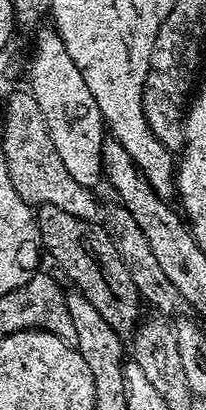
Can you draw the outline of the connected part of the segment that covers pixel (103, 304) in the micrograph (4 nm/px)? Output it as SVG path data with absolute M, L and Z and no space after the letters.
M38 206L35 213L41 244L48 257L50 254L61 265L62 272L74 282L73 286L95 306L115 332L122 336L132 335L143 318L143 299L106 227L79 220L71 216L71 212L63 212L63 208L54 206Z

